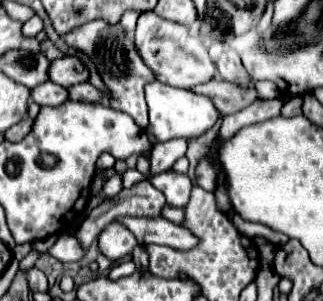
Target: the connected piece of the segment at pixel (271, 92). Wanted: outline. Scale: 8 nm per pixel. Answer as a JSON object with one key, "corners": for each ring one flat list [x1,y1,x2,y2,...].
{"corners":[[259,81,255,83,255,88,261,98,273,99,279,94,277,86,270,81]]}

